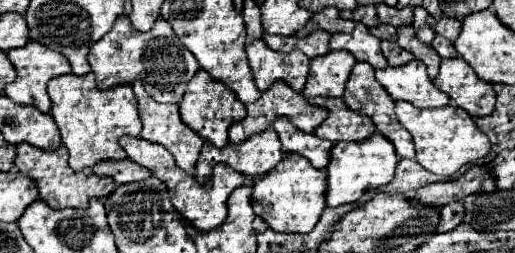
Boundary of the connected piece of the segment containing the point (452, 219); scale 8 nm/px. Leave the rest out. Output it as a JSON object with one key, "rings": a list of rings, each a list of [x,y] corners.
{"rings":[[[451,202],[441,208],[441,220],[439,220],[437,232],[447,232],[459,226],[461,220],[463,220],[463,202]]]}

